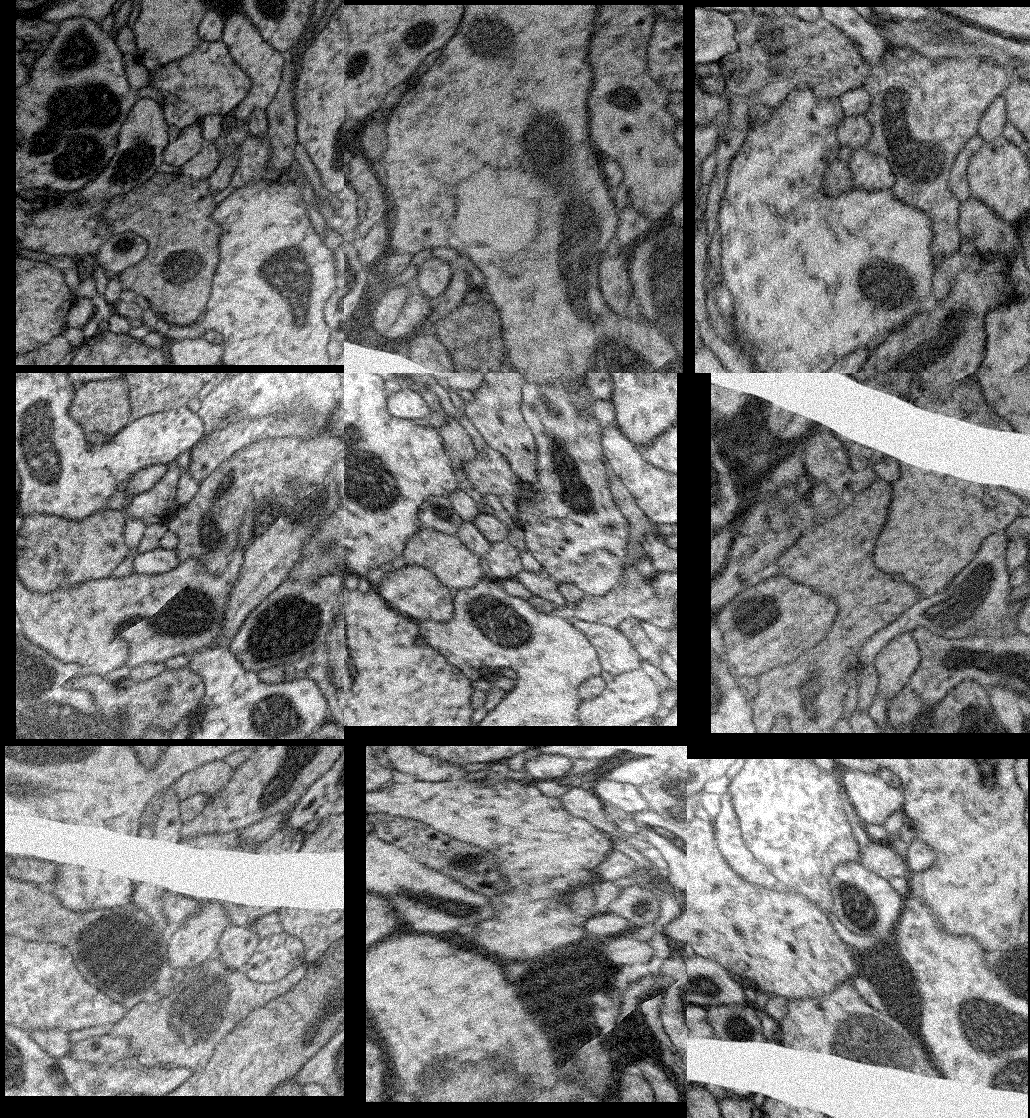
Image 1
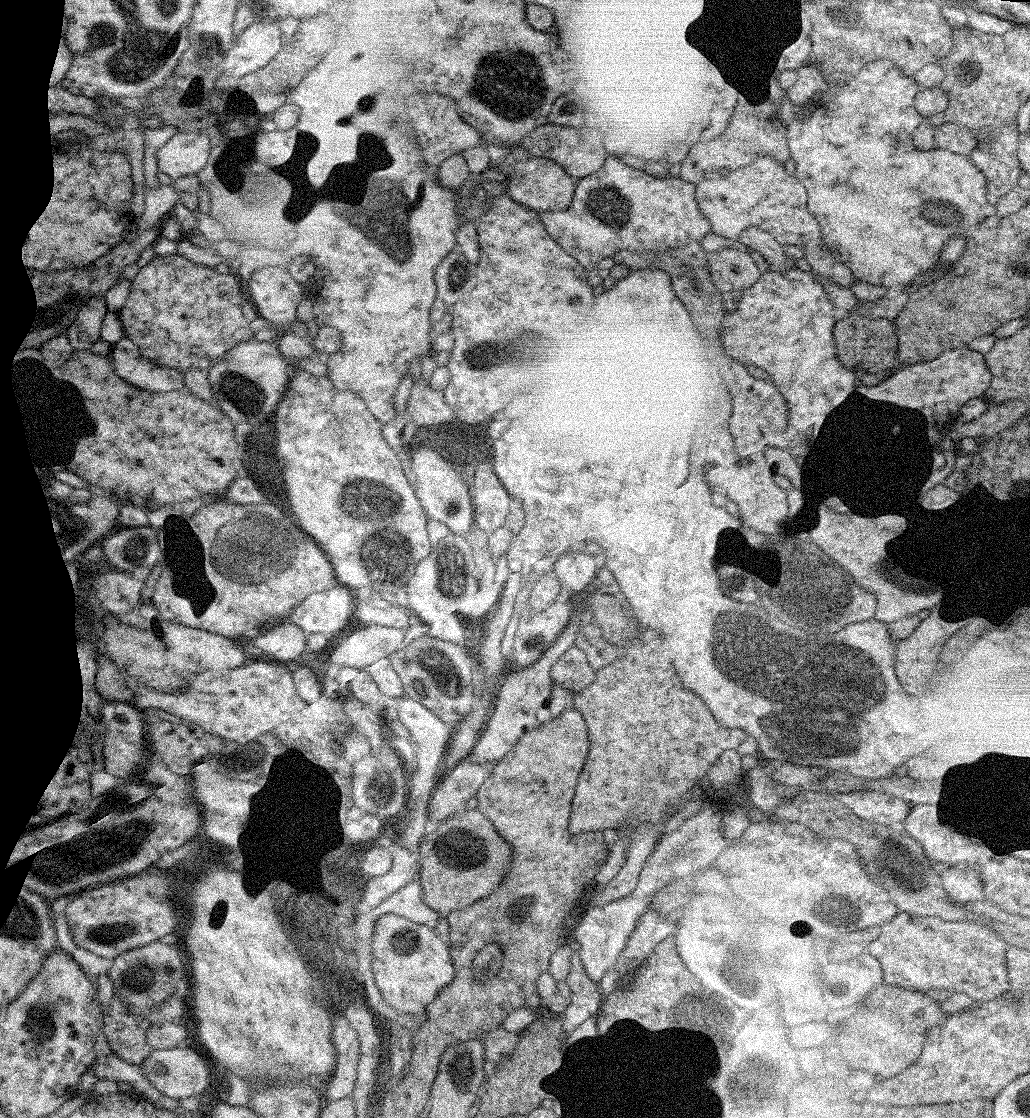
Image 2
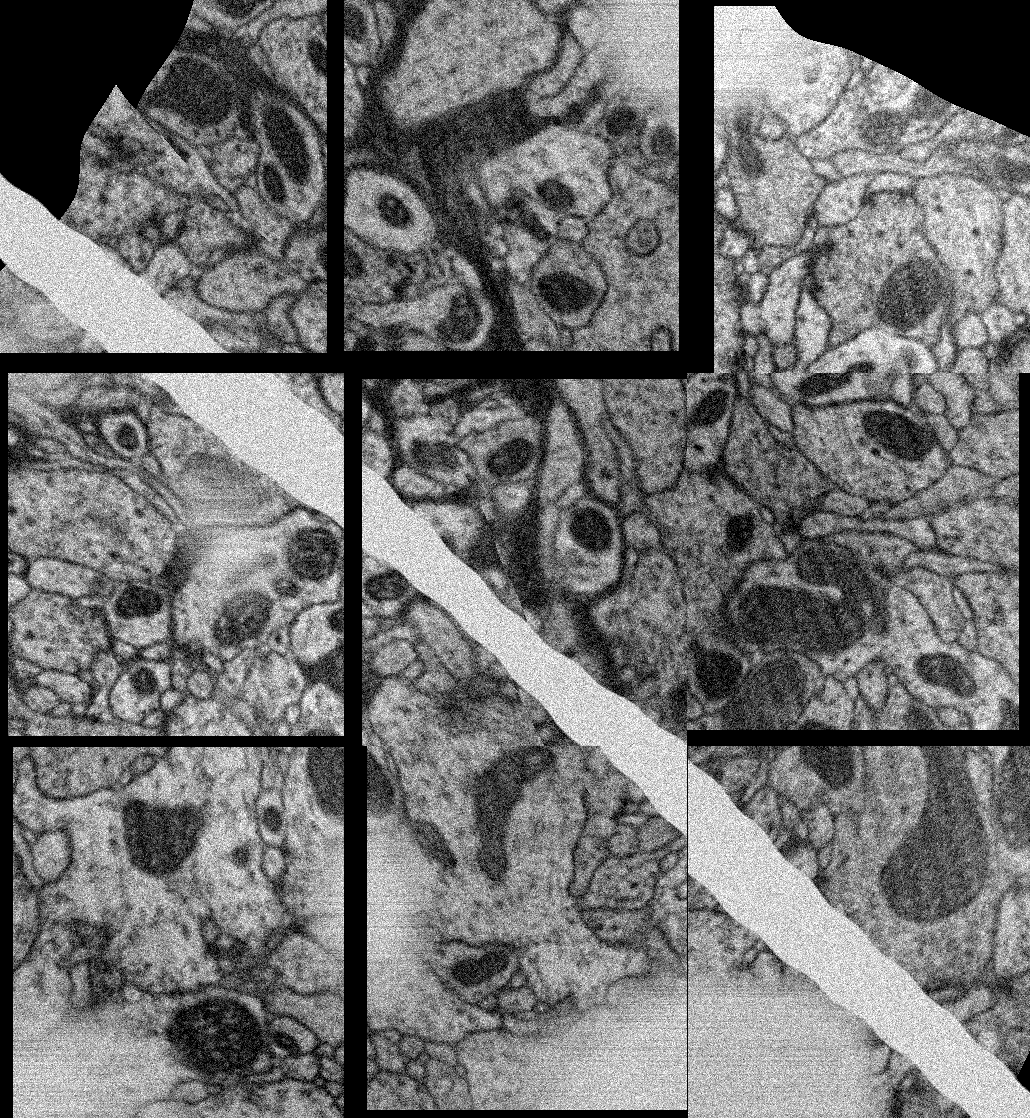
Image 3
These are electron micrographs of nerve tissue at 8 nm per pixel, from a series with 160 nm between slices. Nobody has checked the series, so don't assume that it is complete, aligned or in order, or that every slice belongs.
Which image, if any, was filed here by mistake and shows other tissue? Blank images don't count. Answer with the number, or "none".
none

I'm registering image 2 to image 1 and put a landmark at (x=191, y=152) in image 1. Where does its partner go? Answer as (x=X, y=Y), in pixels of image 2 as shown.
(x=272, y=60)

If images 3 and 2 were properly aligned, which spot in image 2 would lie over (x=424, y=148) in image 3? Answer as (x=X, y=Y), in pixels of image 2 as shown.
(x=281, y=907)

